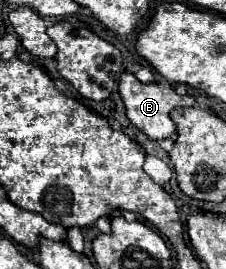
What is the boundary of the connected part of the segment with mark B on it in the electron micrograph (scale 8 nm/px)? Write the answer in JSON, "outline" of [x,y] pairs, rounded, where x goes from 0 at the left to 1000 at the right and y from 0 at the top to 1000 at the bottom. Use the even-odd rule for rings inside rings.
{"outline":[[[540,271],[522,338],[558,390],[558,428],[566,428],[575,457],[602,465],[664,517],[735,517],[779,494],[779,465],[752,442],[752,413],[770,398],[805,390],[805,361],[761,323],[726,323],[699,309],[619,309],[584,271]]]}

